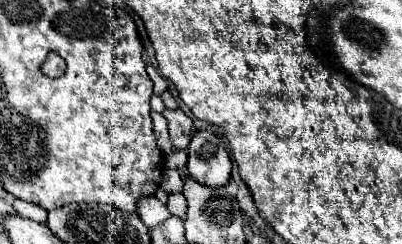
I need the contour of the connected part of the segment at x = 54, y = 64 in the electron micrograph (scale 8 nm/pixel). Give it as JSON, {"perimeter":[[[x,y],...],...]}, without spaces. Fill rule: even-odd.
{"perimeter":[[[49,54],[42,64],[42,71],[51,78],[61,76],[65,72],[65,60],[59,54]]]}

